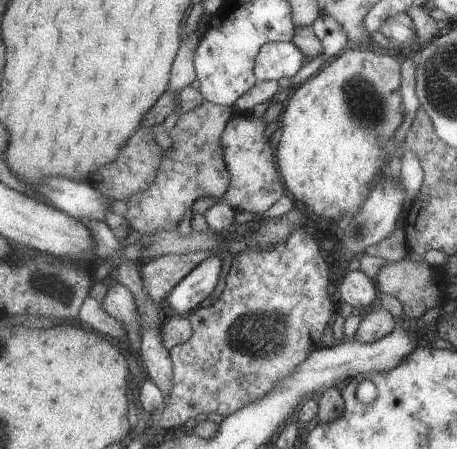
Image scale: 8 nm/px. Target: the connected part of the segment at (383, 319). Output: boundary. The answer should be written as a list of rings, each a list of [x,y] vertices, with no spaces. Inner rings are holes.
[[[374,307],[365,311],[353,340],[360,343],[376,342],[390,334],[397,325],[394,317],[387,310]]]

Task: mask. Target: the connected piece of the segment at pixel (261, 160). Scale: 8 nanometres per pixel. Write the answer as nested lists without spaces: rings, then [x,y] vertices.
[[[236,113],[231,116],[221,138],[222,154],[231,173],[231,184],[226,194],[220,198],[206,196],[197,199],[191,206],[193,214],[205,215],[205,212],[216,203],[229,204],[234,210],[264,214],[284,196],[283,176],[280,176],[281,172],[276,168],[272,150],[276,136],[266,136],[266,123],[264,117],[253,117],[251,114]]]

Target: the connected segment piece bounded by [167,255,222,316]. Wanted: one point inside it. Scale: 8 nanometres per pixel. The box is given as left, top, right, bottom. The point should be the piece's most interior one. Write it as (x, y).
(187, 295)

